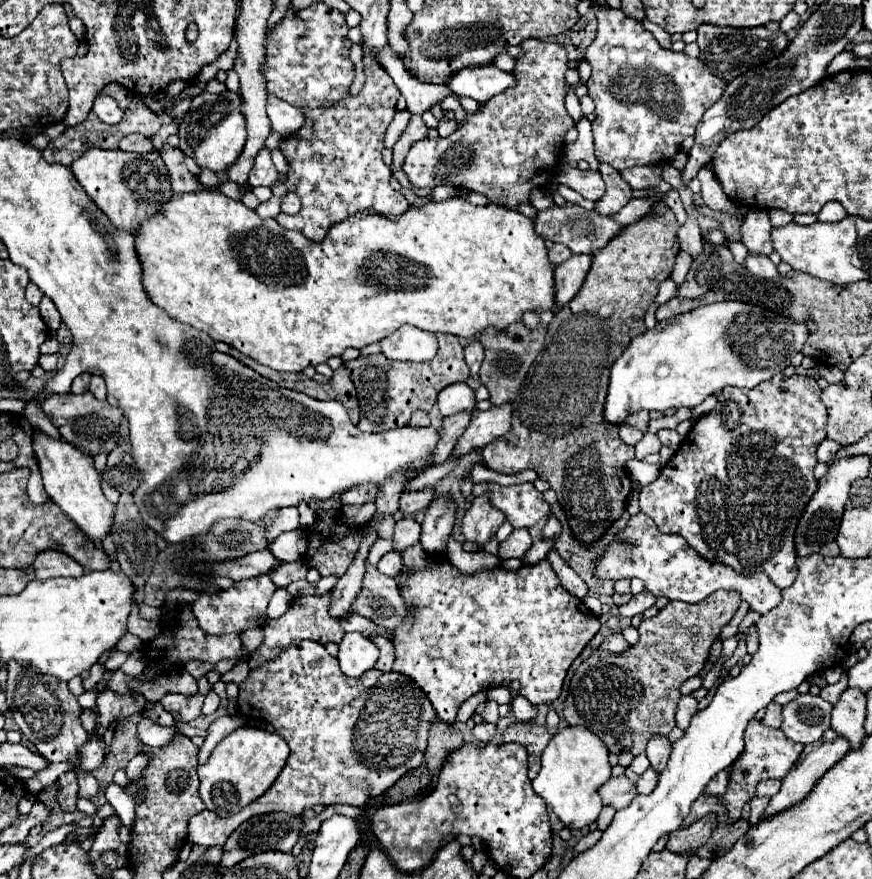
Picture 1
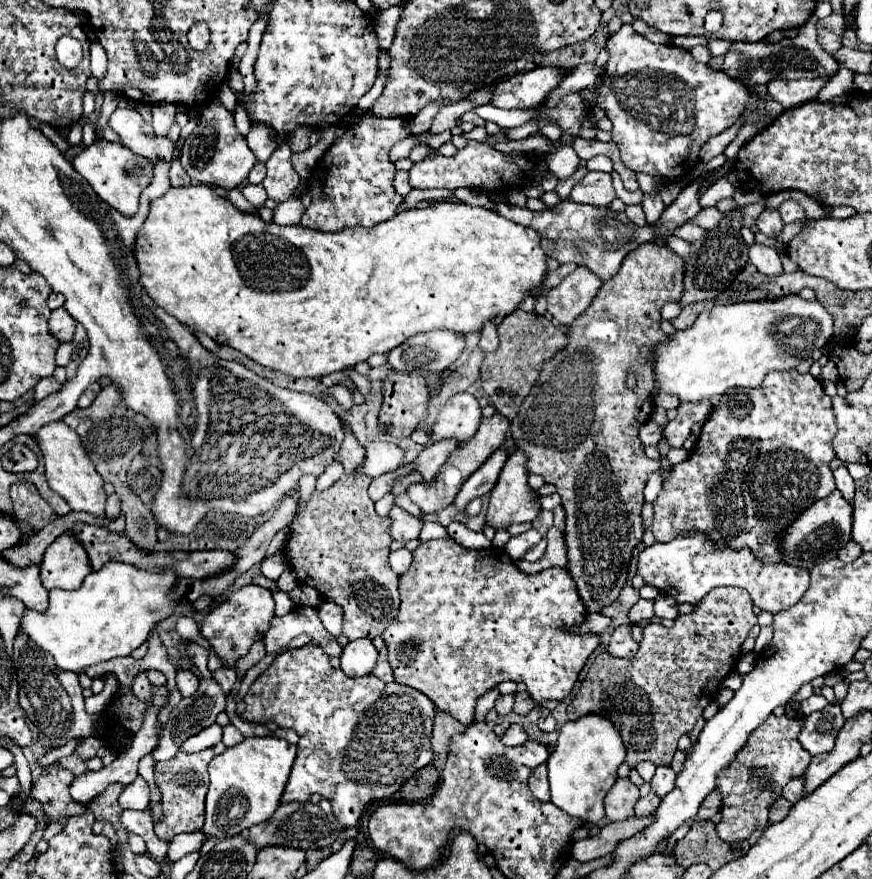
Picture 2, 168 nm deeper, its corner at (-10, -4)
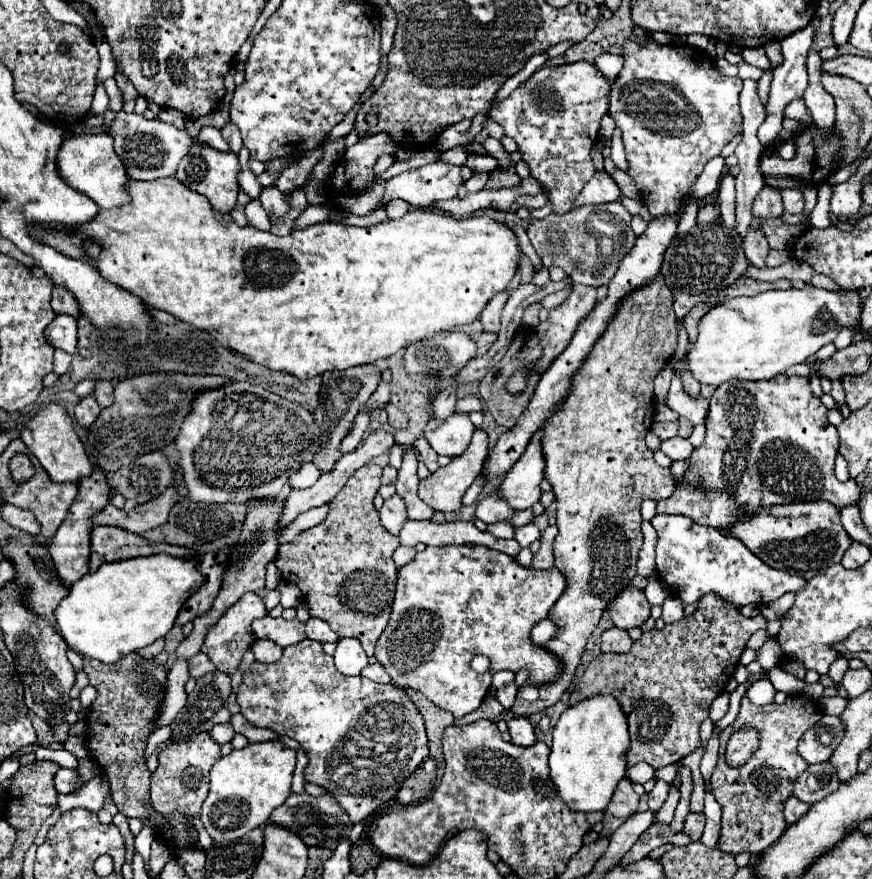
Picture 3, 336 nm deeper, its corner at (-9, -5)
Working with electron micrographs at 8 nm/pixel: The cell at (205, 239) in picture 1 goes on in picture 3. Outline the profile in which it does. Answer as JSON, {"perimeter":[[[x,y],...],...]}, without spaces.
{"perimeter":[[[158,178],[152,182],[132,180],[130,196],[132,196],[132,202],[128,206],[114,208],[108,212],[100,210],[100,214],[98,214],[98,218],[94,218],[94,222],[86,224],[84,228],[80,228],[76,232],[48,230],[46,234],[42,234],[42,242],[50,242],[50,246],[54,246],[56,250],[62,250],[62,254],[78,258],[78,256],[82,256],[82,248],[80,248],[82,238],[86,238],[86,236],[96,238],[96,242],[102,246],[98,268],[108,282],[128,290],[130,294],[136,294],[138,298],[142,298],[148,306],[152,306],[156,310],[164,310],[186,324],[206,330],[212,338],[216,338],[228,350],[234,350],[234,352],[242,354],[244,358],[250,358],[252,362],[258,362],[272,370],[282,370],[282,372],[294,374],[296,378],[314,378],[328,370],[346,370],[346,368],[354,368],[354,366],[362,366],[362,364],[374,364],[378,358],[388,358],[394,352],[406,348],[410,342],[434,336],[436,332],[442,332],[442,330],[460,330],[462,326],[472,324],[480,316],[480,312],[486,308],[486,304],[492,300],[494,294],[504,292],[508,288],[510,280],[516,276],[516,272],[520,268],[522,250],[518,246],[518,236],[506,224],[500,224],[488,216],[454,218],[452,214],[440,214],[440,212],[432,212],[432,210],[410,210],[408,214],[404,214],[398,220],[390,220],[386,224],[374,224],[374,226],[366,226],[366,228],[346,226],[342,222],[320,222],[320,224],[312,224],[304,230],[292,230],[288,236],[276,236],[272,232],[260,232],[252,226],[240,228],[236,222],[230,220],[228,214],[216,212],[212,208],[212,204],[206,200],[206,196],[186,188],[182,182],[178,182],[178,178]]]}

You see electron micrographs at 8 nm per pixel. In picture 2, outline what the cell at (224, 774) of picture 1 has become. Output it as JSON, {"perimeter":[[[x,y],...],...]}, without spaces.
{"perimeter":[[[273,735],[243,739],[239,745],[227,747],[225,753],[217,755],[209,763],[211,783],[209,783],[209,793],[205,801],[205,825],[203,825],[203,831],[207,833],[207,837],[225,837],[227,835],[225,823],[231,823],[233,817],[235,817],[235,835],[271,817],[271,813],[275,813],[275,809],[281,803],[281,795],[287,785],[293,761],[295,761],[295,745],[289,745],[285,739],[277,739]]]}

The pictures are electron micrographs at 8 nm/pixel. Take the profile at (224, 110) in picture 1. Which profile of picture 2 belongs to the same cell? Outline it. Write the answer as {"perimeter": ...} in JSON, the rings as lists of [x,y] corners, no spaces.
{"perimeter":[[[217,99],[207,103],[207,107],[201,109],[199,123],[195,125],[195,129],[191,131],[191,135],[185,139],[181,147],[181,165],[191,177],[191,181],[197,181],[201,185],[211,185],[211,187],[223,187],[231,191],[247,179],[255,163],[257,159],[247,147],[245,139],[237,135],[233,113],[227,111],[223,103],[219,103]]]}

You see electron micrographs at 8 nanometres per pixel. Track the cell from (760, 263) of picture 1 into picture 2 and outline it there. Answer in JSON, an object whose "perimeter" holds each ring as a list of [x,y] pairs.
{"perimeter":[[[753,243],[749,247],[749,261],[757,267],[759,273],[763,275],[779,275],[783,273],[783,267],[781,267],[781,259],[777,255],[777,251],[773,247],[767,247],[767,245],[759,245],[759,243]]]}

